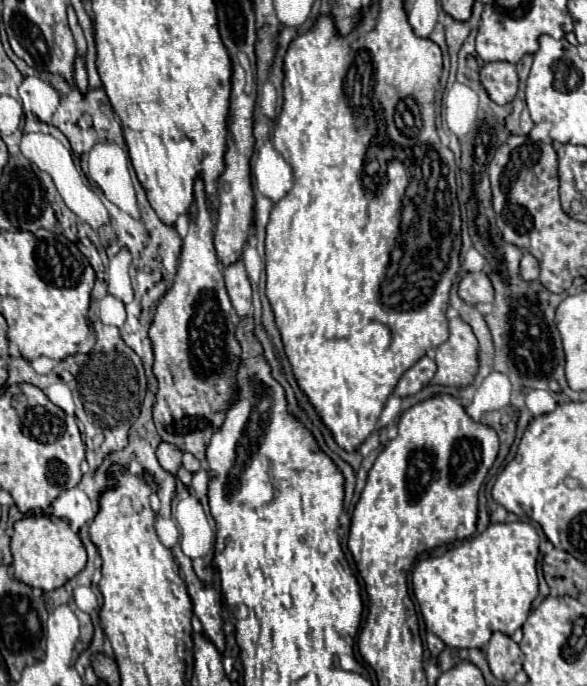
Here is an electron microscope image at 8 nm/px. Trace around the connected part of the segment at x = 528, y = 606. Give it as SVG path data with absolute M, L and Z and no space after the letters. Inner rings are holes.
M493 523L479 537L465 539L449 547L443 555L421 559L411 575L413 595L419 603L423 621L431 633L435 633L447 647L457 649L483 649L495 631L513 635L527 619L537 597L537 553L539 535L533 525L515 523Z

